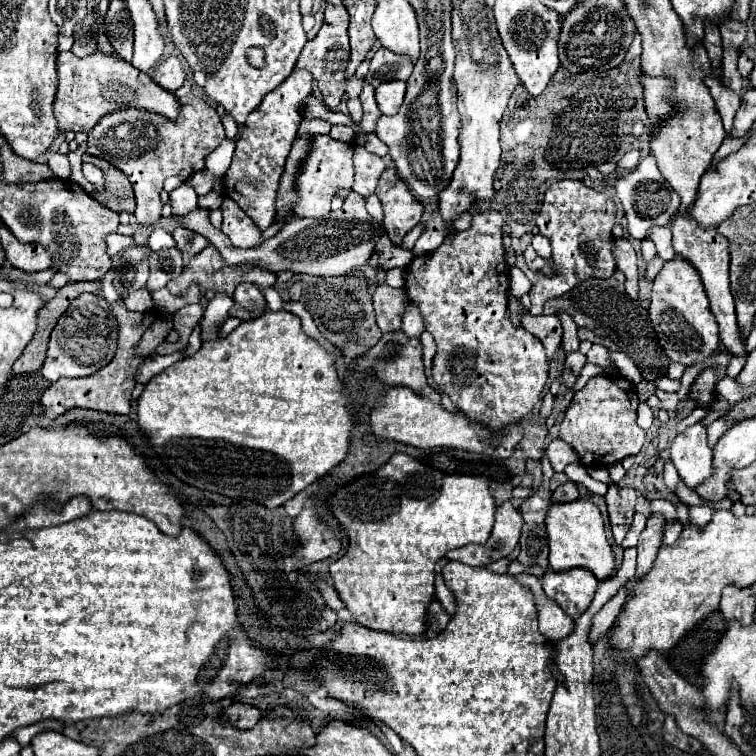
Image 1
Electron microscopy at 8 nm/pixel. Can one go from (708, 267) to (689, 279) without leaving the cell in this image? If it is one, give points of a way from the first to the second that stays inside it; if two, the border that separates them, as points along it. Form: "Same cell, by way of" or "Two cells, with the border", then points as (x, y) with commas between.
Two cells, with the border (678, 257), (689, 260), (701, 275), (701, 280), (710, 302), (712, 315), (718, 324), (720, 348)

